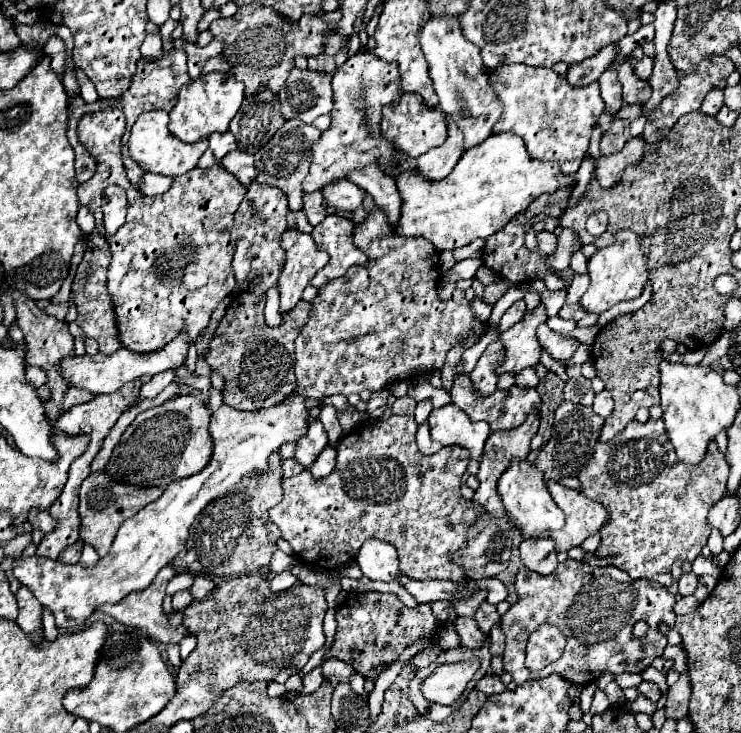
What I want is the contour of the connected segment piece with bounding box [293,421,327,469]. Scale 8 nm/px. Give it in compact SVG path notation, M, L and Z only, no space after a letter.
M313 421L309 425L307 435L303 435L303 439L299 439L295 443L295 455L293 457L305 469L309 469L311 463L317 459L317 455L323 451L323 447L327 447L327 433L325 433L321 421Z

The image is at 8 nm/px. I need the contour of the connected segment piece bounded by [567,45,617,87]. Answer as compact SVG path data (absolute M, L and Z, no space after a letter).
M607 45L607 47L603 47L603 51L585 59L583 63L569 65L567 81L575 87L583 87L583 85L589 85L589 83L597 81L597 77L603 73L603 69L607 69L609 63L615 59L615 55L617 55L615 51L617 49L613 45Z

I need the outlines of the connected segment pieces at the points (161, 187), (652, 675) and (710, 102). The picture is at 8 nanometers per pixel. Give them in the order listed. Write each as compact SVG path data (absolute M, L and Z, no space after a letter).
M145 173L143 175L143 185L141 191L143 195L161 195L171 187L173 179L171 177L163 177L163 175L155 175L155 173Z
M649 666L647 669L645 669L645 671L643 671L643 673L641 673L641 676L643 677L644 681L651 681L659 685L662 694L667 695L669 687L666 684L666 676L663 674L663 672L658 671L652 666Z
M715 89L715 91L709 91L705 95L703 105L701 105L701 111L705 115L715 115L721 107L723 107L723 89Z

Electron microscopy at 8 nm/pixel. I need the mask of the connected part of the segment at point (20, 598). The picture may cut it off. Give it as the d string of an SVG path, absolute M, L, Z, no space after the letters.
M19 587L19 591L15 593L17 597L17 605L19 605L19 617L17 623L19 627L33 637L33 641L37 643L43 631L41 625L41 607L39 601L35 599L35 595L31 595L31 591L27 591L25 587Z

